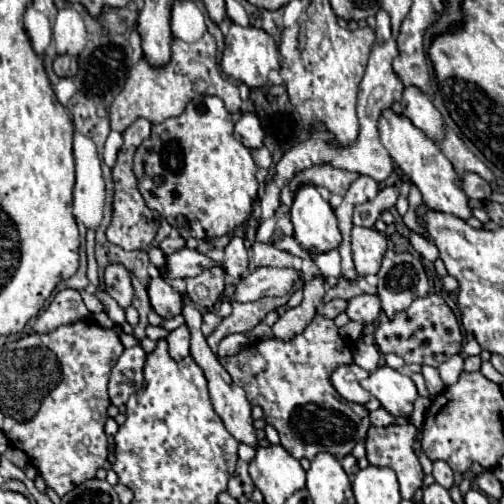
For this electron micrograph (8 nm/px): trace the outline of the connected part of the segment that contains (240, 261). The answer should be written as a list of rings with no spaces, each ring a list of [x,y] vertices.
[[[233,234],[229,244],[225,246],[225,250],[223,250],[223,266],[225,266],[225,272],[235,280],[239,280],[247,272],[249,250],[247,250],[245,240],[241,236]]]

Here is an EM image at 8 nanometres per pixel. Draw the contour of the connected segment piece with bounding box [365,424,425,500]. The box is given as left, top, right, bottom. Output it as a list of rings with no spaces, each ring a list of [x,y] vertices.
[[[407,424],[407,426],[387,426],[387,428],[375,428],[371,426],[367,432],[367,440],[365,440],[365,450],[367,450],[367,460],[373,466],[389,466],[399,480],[401,486],[401,498],[403,500],[411,500],[413,494],[423,486],[423,468],[417,460],[417,454],[413,450],[413,440],[415,440],[415,426]]]

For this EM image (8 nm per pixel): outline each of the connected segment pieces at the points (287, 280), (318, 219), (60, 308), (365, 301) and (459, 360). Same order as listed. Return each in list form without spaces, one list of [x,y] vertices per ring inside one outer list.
[[[257,268],[257,270],[249,272],[247,276],[243,276],[235,284],[237,290],[231,296],[231,302],[253,302],[253,300],[259,300],[259,298],[265,298],[265,296],[283,296],[291,290],[297,276],[299,274],[295,270],[289,270],[289,268]]]
[[[311,184],[297,190],[291,204],[291,222],[295,240],[309,252],[327,252],[341,242],[333,208]]]
[[[67,288],[67,290],[61,290],[45,310],[39,312],[33,330],[51,332],[57,326],[75,324],[75,322],[81,322],[87,318],[91,318],[91,312],[85,308],[79,290]]]
[[[361,294],[361,296],[355,296],[353,300],[349,300],[345,312],[351,320],[371,324],[381,314],[381,300],[377,294]]]
[[[457,354],[448,358],[438,367],[440,377],[446,387],[457,382],[463,371],[464,361],[465,358]]]

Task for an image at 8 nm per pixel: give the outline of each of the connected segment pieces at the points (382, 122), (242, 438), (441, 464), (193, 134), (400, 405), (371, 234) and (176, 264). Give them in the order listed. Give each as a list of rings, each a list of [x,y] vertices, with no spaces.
[[[385,110],[379,116],[377,128],[379,128],[383,146],[389,150],[391,158],[397,162],[397,166],[403,170],[403,174],[419,188],[423,202],[431,210],[441,210],[441,212],[453,214],[463,220],[467,220],[471,216],[467,196],[459,188],[459,180],[457,180],[457,174],[455,174],[451,162],[443,156],[443,152],[437,148],[437,144],[433,144],[433,140],[429,140],[425,136],[425,132],[421,132],[419,128],[413,128],[413,124],[407,116],[395,114],[393,110]]]
[[[183,296],[183,318],[185,318],[185,324],[191,332],[191,358],[197,362],[197,366],[203,370],[207,382],[209,382],[209,394],[211,394],[211,404],[215,408],[215,412],[221,416],[225,428],[239,440],[239,442],[245,442],[249,446],[257,446],[257,438],[255,438],[255,428],[253,428],[253,420],[251,420],[251,404],[247,402],[245,398],[245,392],[241,388],[237,388],[233,382],[231,382],[231,376],[225,372],[225,368],[221,368],[219,364],[219,358],[211,352],[203,332],[201,332],[201,312],[197,310],[197,306],[187,298]]]
[[[435,460],[431,474],[433,474],[437,484],[441,484],[443,488],[451,488],[451,484],[453,484],[453,470],[449,468],[449,464],[445,460]]]
[[[217,96],[193,98],[181,116],[169,118],[151,128],[151,136],[135,152],[133,172],[137,176],[137,188],[151,210],[157,210],[183,238],[219,238],[241,226],[251,214],[251,206],[257,198],[255,162],[249,148],[233,134],[233,118],[225,110],[223,100]]]
[[[385,364],[379,366],[375,372],[371,372],[369,378],[361,382],[361,386],[367,392],[371,392],[389,414],[393,416],[411,414],[413,402],[417,398],[417,388],[405,372],[393,370]]]
[[[353,226],[351,246],[353,246],[353,260],[357,274],[361,276],[377,274],[381,260],[387,252],[387,238],[375,228]]]
[[[181,248],[175,254],[167,256],[167,266],[165,270],[161,270],[161,274],[167,278],[193,278],[199,276],[205,268],[213,268],[213,264],[221,266],[207,254],[201,254],[199,250]]]

